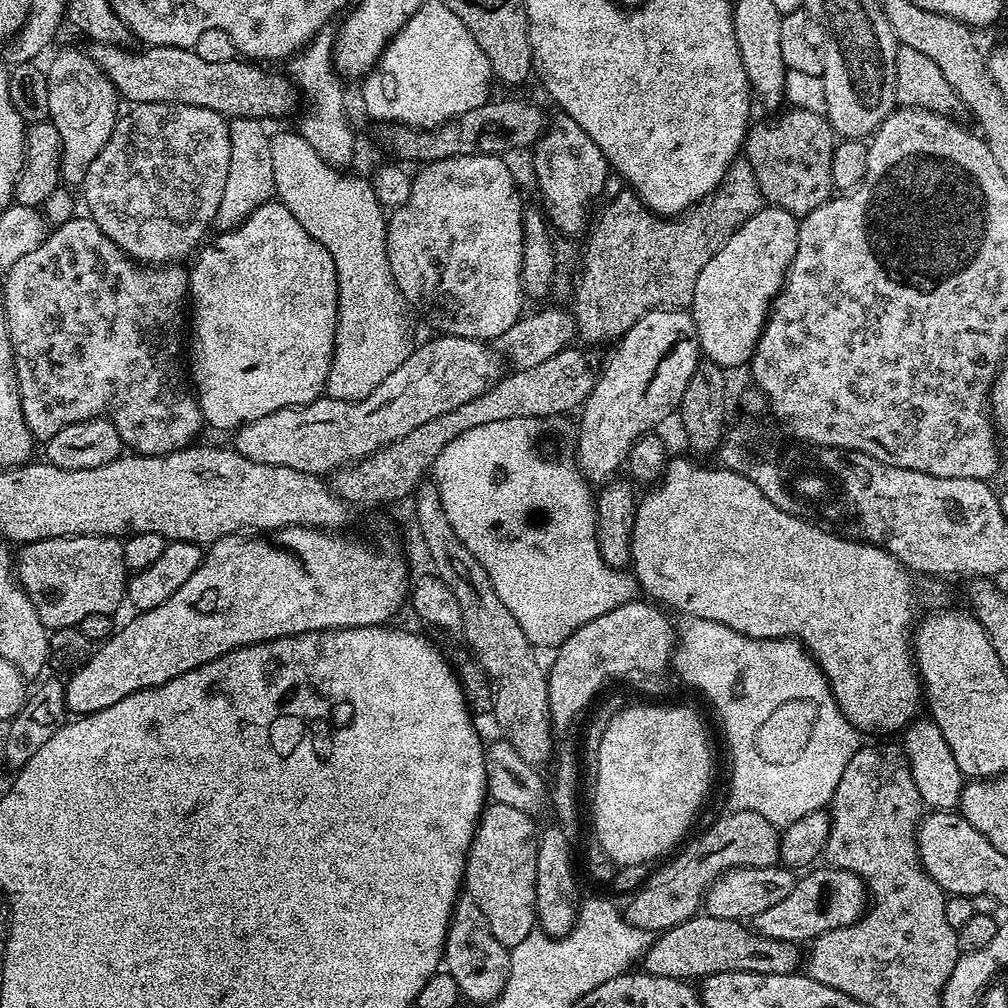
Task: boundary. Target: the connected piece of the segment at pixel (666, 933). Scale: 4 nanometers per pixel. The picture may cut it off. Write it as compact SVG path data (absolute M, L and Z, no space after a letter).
M697 914L666 928L655 940L642 959L643 971L651 976L665 976L675 980L691 981L691 976L703 978L719 972L757 972L792 974L797 971L796 963L801 963L802 952L796 944L778 938L766 938L739 920L719 920L707 914Z

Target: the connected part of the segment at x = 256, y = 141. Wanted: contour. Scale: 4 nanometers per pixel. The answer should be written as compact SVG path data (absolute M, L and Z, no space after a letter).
M232 118L228 120L230 130L230 170L226 173L226 190L222 194L222 206L218 206L217 233L234 230L258 206L269 203L276 196L274 186L274 165L270 159L272 136L264 129L265 125L254 118Z

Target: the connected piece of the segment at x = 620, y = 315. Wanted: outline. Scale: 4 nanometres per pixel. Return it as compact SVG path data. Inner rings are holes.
M743 158L732 161L720 187L711 196L675 218L657 216L636 197L635 192L623 191L605 206L604 213L597 220L595 217L586 236L588 249L584 252L584 269L580 272L580 285L576 288L574 315L579 339L588 344L600 344L603 340L619 341L630 326L634 326L634 322L647 312L659 308L687 309L694 298L694 285L698 283L698 274L702 274L702 266L706 266L722 245L766 204L758 178L754 178L750 162Z

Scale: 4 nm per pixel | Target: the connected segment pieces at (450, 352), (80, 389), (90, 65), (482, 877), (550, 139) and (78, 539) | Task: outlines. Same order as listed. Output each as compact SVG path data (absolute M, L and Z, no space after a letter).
M436 334L433 337L433 340L428 340L417 348L415 345L402 362L402 366L398 366L398 370L394 370L394 374L389 374L379 386L374 386L374 390L366 394L366 398L361 400L321 398L309 404L274 410L274 414L266 414L266 418L258 418L242 428L235 429L233 436L236 437L230 442L231 447L238 454L254 462L270 466L286 466L290 470L323 477L338 468L364 460L378 449L394 443L398 438L406 438L406 434L418 430L418 426L430 422L430 418L450 414L450 410L462 406L462 402L470 402L470 398L478 398L478 394L492 387L498 373L496 373L496 360L492 357L493 349L485 341L443 334Z
M76 214L72 219L55 225L48 236L30 254L18 258L18 262L6 271L4 280L4 304L2 310L8 315L10 322L10 342L14 346L14 366L18 374L18 390L20 391L20 409L26 418L26 426L32 431L37 441L47 442L62 430L62 426L70 426L74 422L86 422L97 418L106 418L115 426L120 435L121 445L125 449L141 456L166 456L179 448L187 448L200 432L202 425L202 405L190 387L186 375L186 360L180 357L180 331L186 328L186 301L190 296L190 272L179 263L163 266L141 266L131 260L124 251L92 221L87 214Z
M68 48L60 51L46 66L49 87L49 120L62 139L63 162L60 167L61 183L76 190L83 187L86 170L109 141L110 134L120 117L116 88L106 78L89 53Z
M489 803L480 814L480 823L468 851L463 887L478 902L494 938L511 950L537 927L536 922L536 841L537 821L514 810L514 806Z
M557 111L556 117L549 119L546 131L531 149L532 172L544 194L547 219L551 225L564 234L581 234L589 231L588 207L592 199L604 188L610 177L608 159L594 146L594 138L582 130L565 112Z
M59 536L35 540L33 544L23 545L14 560L14 571L20 587L28 593L38 610L38 618L49 630L74 628L82 618L90 614L112 616L126 600L126 589L130 579L128 567L124 564L124 546L115 536Z

